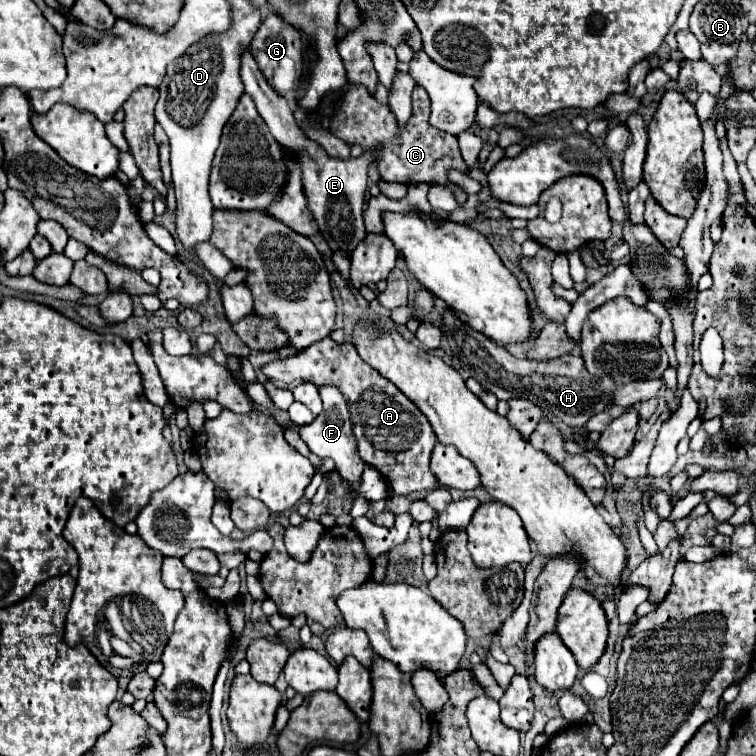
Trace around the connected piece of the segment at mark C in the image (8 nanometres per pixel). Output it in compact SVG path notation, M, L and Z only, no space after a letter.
M350 87L342 103L342 115L330 121L330 131L342 141L346 141L348 145L360 143L364 149L372 149L378 143L382 143L384 147L378 155L378 171L384 181L398 181L406 185L424 183L424 181L448 185L456 193L458 203L462 205L468 195L446 179L446 171L452 167L466 171L466 165L460 157L458 139L432 127L428 123L428 117L430 117L430 99L424 87L416 87L412 91L412 117L406 129L398 129L396 119L389 107L382 107L372 95L366 95L364 87Z

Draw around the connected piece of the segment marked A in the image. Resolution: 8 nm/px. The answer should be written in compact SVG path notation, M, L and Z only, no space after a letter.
M326 337L312 343L306 351L264 365L262 373L280 383L312 381L318 387L338 387L354 419L354 435L358 439L358 453L362 461L374 465L386 477L394 493L410 495L438 485L436 475L430 471L430 455L436 445L436 433L430 421L392 381L384 379L384 375L366 363L354 345L336 343Z

